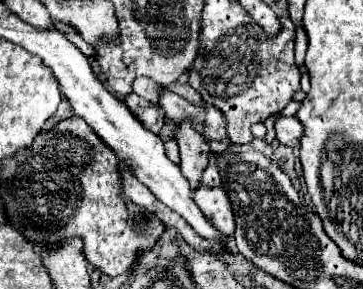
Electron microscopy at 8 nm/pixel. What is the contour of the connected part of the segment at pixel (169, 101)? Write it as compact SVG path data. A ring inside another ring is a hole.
M162 89L160 97L158 97L158 105L164 109L166 117L172 121L194 121L194 127L202 133L202 125L204 125L204 109L196 107L192 103L188 103L186 99L182 99L180 95Z

